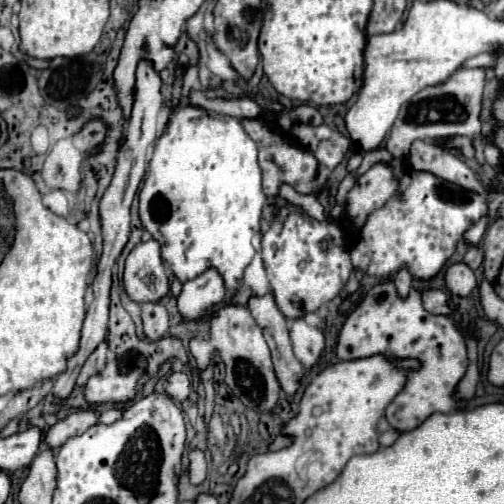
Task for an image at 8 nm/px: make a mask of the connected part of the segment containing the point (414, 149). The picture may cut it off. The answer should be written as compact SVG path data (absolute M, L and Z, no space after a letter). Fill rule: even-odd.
M414 141L410 147L410 165L418 171L430 171L436 177L460 185L474 193L486 193L486 187L456 151L438 147L432 141Z

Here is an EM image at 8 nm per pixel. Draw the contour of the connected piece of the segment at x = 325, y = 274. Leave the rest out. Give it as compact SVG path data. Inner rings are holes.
M290 213L284 219L282 231L278 231L274 239L270 239L270 233L264 233L260 255L264 259L276 305L290 321L302 319L306 313L332 301L352 273L344 231L336 231L336 227L314 221L308 215Z

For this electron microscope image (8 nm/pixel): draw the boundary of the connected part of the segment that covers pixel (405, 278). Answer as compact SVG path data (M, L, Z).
M406 269L398 271L398 275L394 277L394 285L396 285L398 295L400 295L402 299L406 299L406 295L408 295L410 289L412 289L412 275L410 275Z

